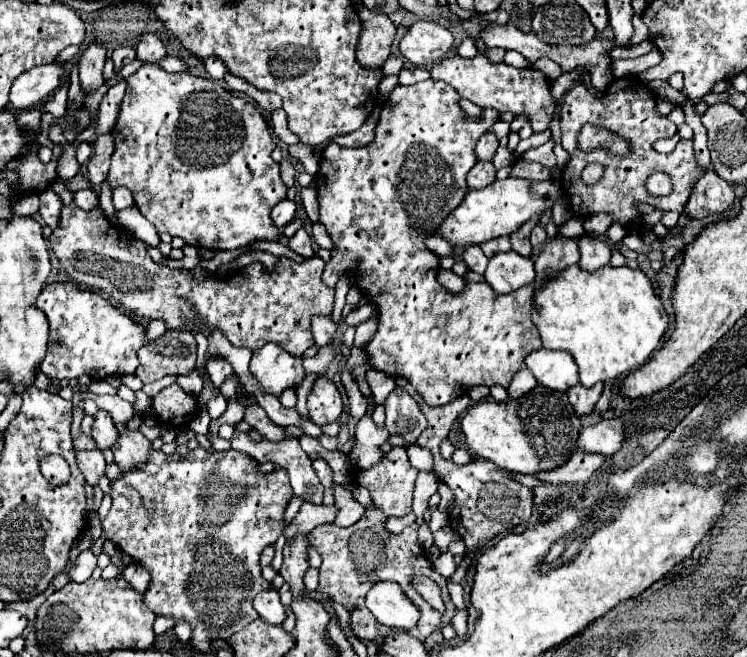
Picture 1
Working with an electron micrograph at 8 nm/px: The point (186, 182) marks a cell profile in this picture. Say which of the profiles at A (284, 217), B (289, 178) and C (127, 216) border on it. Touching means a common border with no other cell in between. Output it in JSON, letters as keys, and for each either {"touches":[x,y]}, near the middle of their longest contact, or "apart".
{"A":{"touches":[271,212]},"B":{"touches":[281,176]},"C":{"touches":[147,218]}}

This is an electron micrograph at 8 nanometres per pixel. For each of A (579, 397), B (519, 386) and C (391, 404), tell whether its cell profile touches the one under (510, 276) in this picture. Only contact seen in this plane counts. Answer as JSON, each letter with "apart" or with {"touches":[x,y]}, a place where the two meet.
{"A":"apart","B":"apart","C":"apart"}

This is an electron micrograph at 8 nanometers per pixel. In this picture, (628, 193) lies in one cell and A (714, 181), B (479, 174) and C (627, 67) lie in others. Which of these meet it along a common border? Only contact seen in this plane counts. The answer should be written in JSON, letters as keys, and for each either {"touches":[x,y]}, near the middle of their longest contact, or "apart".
{"A":{"touches":[687,200]},"B":"apart","C":{"touches":[624,76]}}

